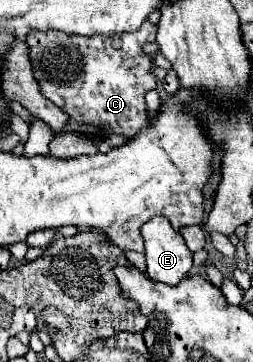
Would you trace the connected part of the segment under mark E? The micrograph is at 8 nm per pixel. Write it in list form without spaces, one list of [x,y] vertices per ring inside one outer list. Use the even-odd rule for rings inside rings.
[[[167,217],[149,219],[141,227],[141,237],[145,241],[147,273],[151,279],[177,285],[193,267],[191,251]]]

